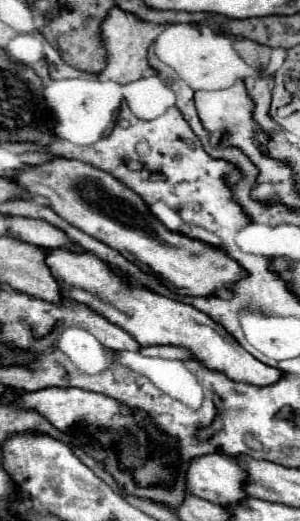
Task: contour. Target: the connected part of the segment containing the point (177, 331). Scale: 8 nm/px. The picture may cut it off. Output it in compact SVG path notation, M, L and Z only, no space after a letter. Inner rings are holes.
M42 248L42 250L44 264L50 268L54 280L58 282L60 290L66 296L70 296L80 304L86 304L96 314L102 314L106 320L126 330L140 346L156 346L156 344L184 346L192 350L192 354L206 368L224 372L228 378L236 382L268 386L270 382L276 382L280 378L280 370L258 362L252 354L242 350L242 346L238 346L238 342L230 338L230 334L226 334L226 330L204 312L184 302L152 294L148 288L130 284L118 272L114 272L110 264L100 260L92 252L74 252L66 248Z

